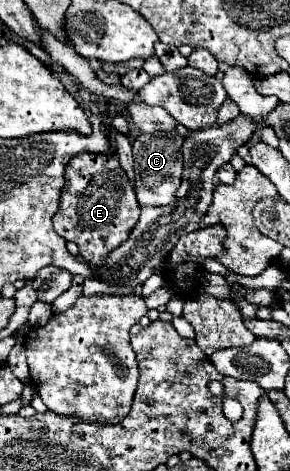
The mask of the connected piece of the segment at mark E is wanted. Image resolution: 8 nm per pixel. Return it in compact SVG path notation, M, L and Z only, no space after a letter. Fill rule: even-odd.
M85 153L69 161L65 167L65 189L61 193L61 205L53 217L53 227L63 239L77 243L85 263L101 267L107 255L127 241L137 219L139 203L117 157Z

